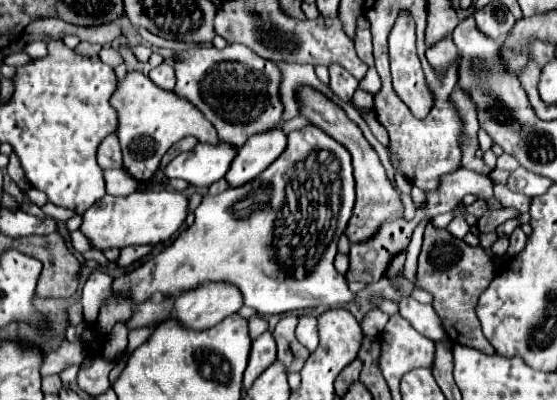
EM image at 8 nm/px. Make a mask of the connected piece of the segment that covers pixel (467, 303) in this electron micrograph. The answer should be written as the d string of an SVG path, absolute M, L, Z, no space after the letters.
M431 223L423 235L423 247L417 261L417 279L415 285L433 295L433 309L441 317L443 327L453 343L473 347L487 355L495 353L491 343L485 339L481 331L481 323L475 313L475 305L479 295L489 287L493 277L497 275L497 267L493 263L493 255L483 247L469 247L461 239L451 237L447 229L435 229Z

